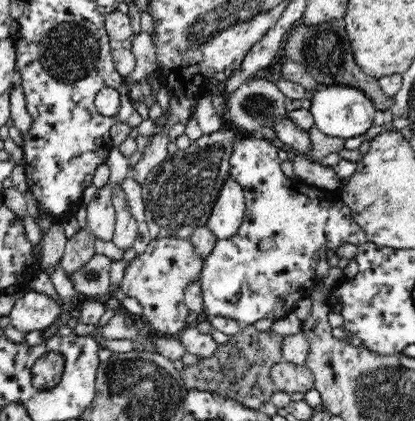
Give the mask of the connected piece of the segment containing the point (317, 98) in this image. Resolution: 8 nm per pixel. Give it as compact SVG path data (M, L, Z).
M317 83L315 91L310 93L311 112L316 127L326 135L332 137L356 137L356 135L366 134L373 126L374 116L377 110L374 103L364 92L358 88L348 85L332 86Z

